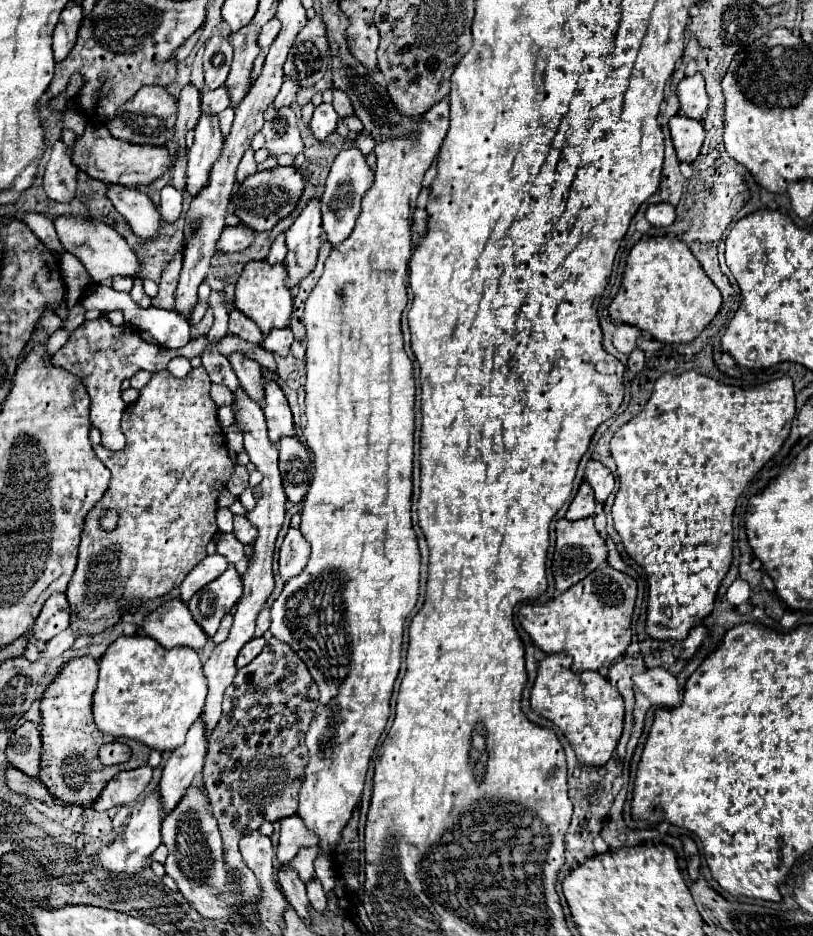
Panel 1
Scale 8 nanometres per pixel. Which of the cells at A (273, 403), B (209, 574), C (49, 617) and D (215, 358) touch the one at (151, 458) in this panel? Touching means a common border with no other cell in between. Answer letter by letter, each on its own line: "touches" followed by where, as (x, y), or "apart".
A: apart
B: touches (191, 570)
C: touches (70, 609)
D: touches (207, 374)

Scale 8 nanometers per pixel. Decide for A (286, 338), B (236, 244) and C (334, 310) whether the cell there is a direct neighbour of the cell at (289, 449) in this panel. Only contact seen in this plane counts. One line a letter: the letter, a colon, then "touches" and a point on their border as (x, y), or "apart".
A: apart
B: apart
C: touches (312, 470)

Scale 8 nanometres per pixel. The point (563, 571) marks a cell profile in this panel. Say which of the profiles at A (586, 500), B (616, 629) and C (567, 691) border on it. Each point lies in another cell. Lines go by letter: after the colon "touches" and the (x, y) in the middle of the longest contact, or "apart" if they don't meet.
A: touches (577, 519)
B: touches (582, 578)
C: apart

